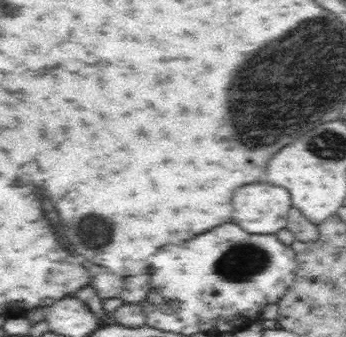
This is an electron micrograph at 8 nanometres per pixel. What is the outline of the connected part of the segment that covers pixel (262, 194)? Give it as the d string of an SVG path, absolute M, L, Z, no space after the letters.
M254 183L234 193L234 221L254 234L276 234L286 228L286 217L292 207L288 189Z

